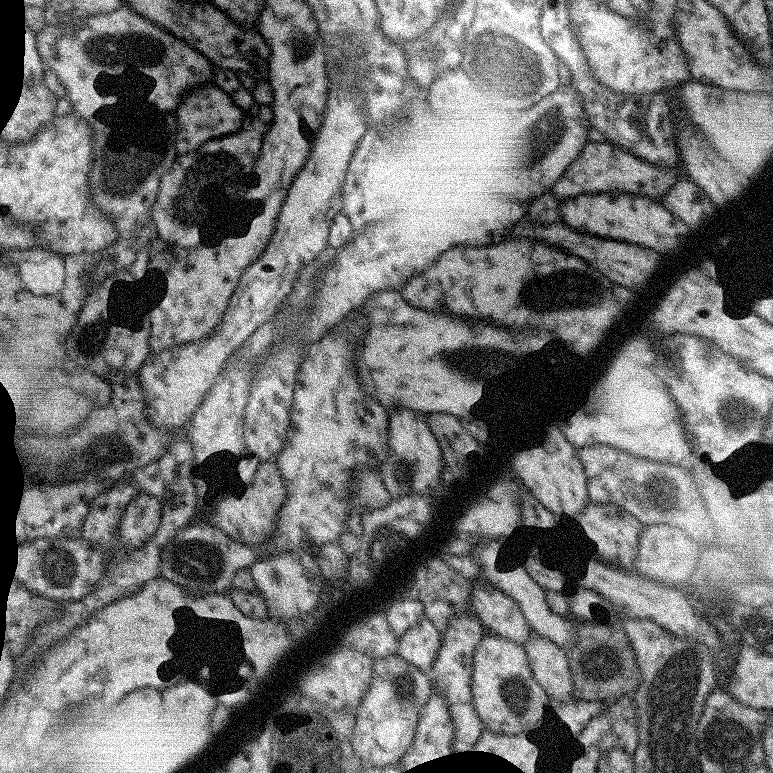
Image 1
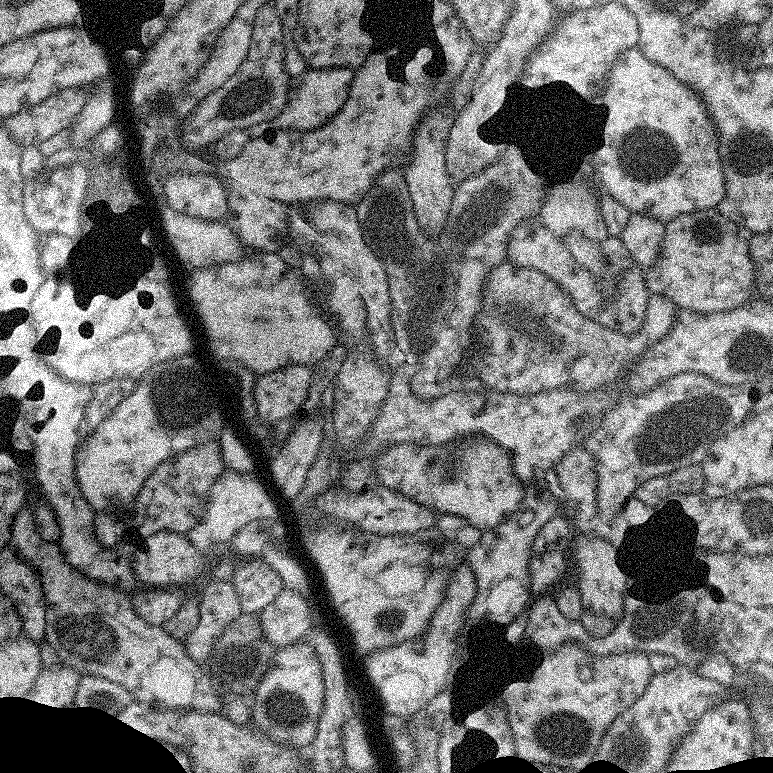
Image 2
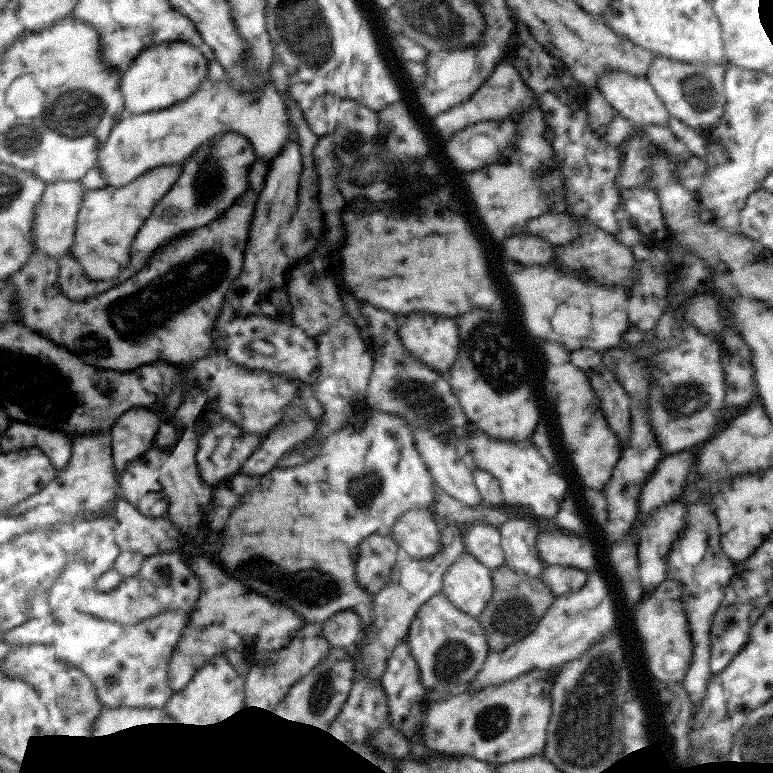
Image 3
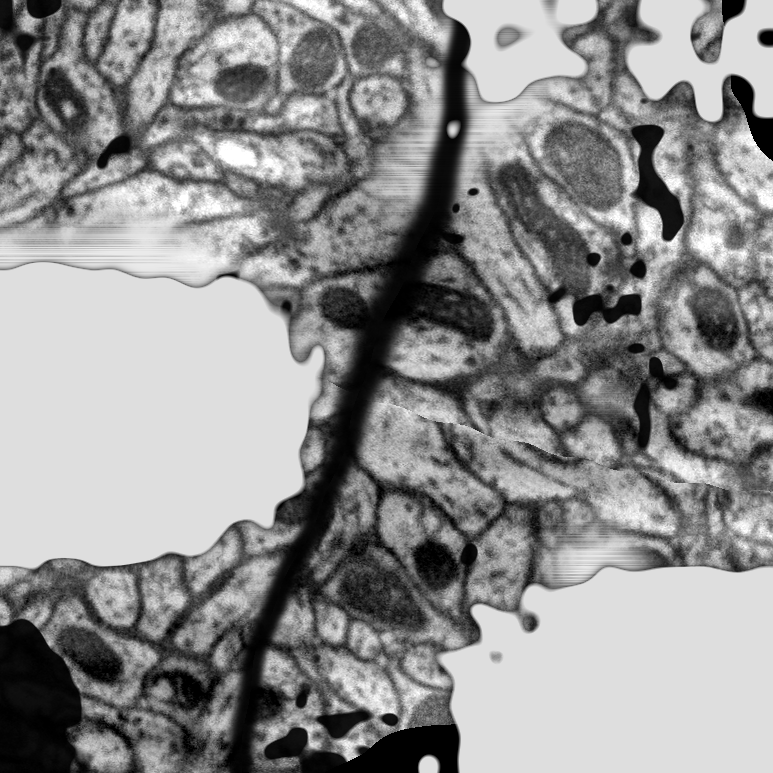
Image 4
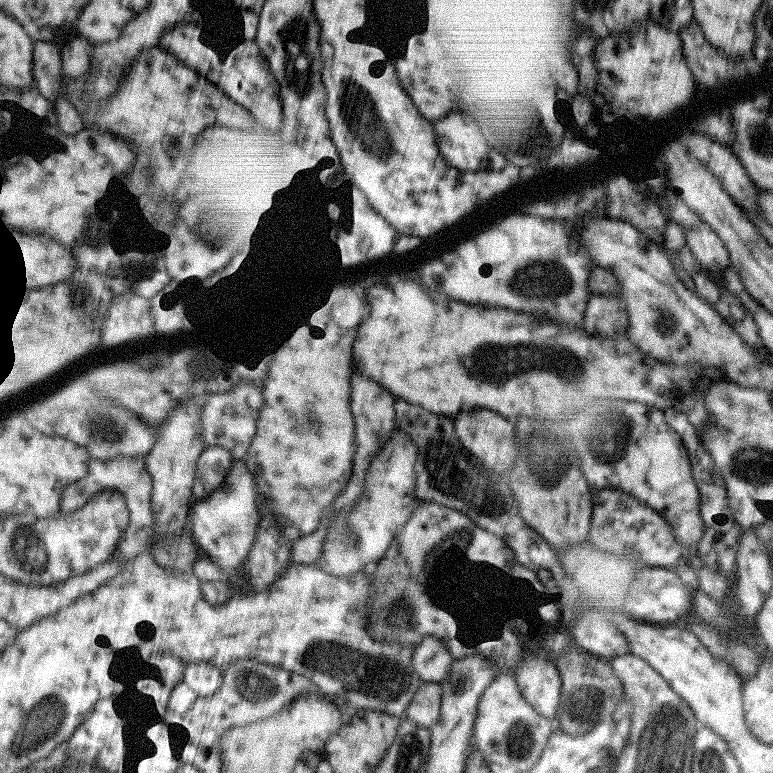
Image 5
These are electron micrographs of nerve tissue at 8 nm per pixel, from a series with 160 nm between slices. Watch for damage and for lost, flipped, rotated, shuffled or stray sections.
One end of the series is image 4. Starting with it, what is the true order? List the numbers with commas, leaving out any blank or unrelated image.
4, 1, 5, 3, 2

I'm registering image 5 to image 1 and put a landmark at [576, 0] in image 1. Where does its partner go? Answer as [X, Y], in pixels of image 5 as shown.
[580, 51]

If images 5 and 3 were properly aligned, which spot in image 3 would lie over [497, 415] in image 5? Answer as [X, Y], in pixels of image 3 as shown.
[454, 327]

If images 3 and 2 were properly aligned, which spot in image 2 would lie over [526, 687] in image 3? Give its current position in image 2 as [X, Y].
[209, 737]

